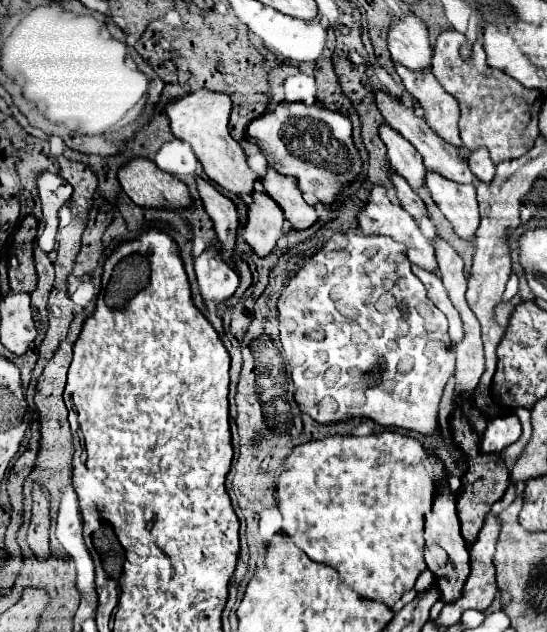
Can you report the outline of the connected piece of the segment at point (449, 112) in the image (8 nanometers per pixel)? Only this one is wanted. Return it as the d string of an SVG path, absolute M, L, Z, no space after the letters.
M396 65L396 73L404 81L408 93L420 103L424 109L424 119L428 127L442 137L446 143L454 145L458 149L460 159L468 161L468 149L460 141L458 135L458 119L460 119L460 109L456 105L456 99L448 95L442 85L436 81L434 73L408 73L408 69L400 69Z

